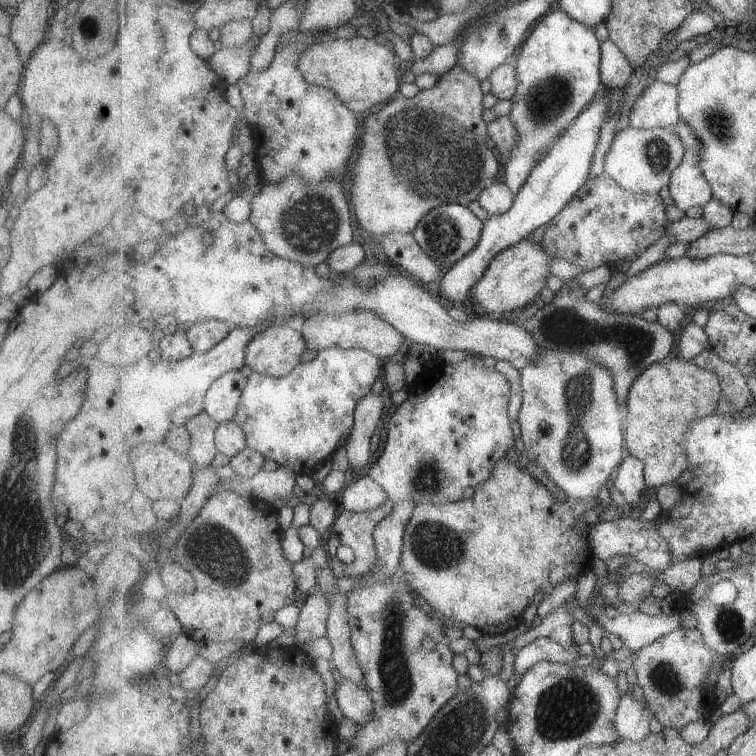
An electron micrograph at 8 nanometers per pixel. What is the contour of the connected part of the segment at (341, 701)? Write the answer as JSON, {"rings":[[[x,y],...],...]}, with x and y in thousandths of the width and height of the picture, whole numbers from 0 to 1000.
{"rings":[[[454,897],[447,906],[443,921],[454,947],[470,952],[476,960],[499,951],[495,926],[484,910],[460,897]]]}

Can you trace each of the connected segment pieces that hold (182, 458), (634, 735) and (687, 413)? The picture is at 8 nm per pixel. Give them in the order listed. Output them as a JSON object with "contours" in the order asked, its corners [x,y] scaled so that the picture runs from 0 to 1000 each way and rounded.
{"contours":[[[[189,586],[175,595],[177,635],[183,649],[190,651],[204,664],[212,661],[241,661],[255,643],[258,614],[247,602],[226,594],[218,586]]],[[[844,913],[827,915],[815,947],[815,963],[820,976],[837,981],[853,979],[860,970],[858,954],[864,950],[862,946]]],[[[901,471],[886,479],[880,476],[877,480],[864,481],[840,503],[829,529],[828,597],[853,612],[853,635],[857,646],[884,639],[901,642],[906,636],[914,616],[911,601],[906,595],[906,574],[911,574],[911,566],[917,563],[917,558],[950,545],[955,519],[954,500],[948,492],[927,487]]]]}

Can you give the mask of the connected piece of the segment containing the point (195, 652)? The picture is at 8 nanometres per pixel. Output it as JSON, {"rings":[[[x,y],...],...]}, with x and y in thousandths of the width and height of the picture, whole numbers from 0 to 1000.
{"rings":[[[246,836],[234,840],[220,861],[216,878],[226,892],[242,889],[263,868],[266,852]]]}

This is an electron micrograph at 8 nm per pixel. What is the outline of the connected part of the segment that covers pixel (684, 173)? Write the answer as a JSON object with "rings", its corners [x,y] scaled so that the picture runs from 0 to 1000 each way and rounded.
{"rings":[[[903,156],[890,172],[901,180],[909,204],[903,214],[894,222],[888,235],[885,253],[893,272],[903,279],[917,272],[930,274],[943,262],[943,250],[938,237],[930,230],[925,209],[930,190],[917,175],[917,168]]]}

